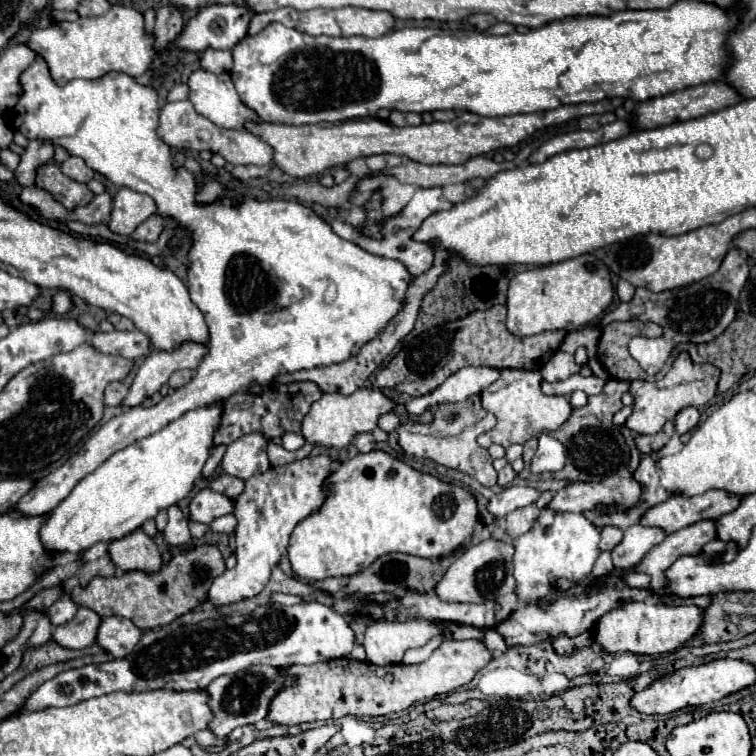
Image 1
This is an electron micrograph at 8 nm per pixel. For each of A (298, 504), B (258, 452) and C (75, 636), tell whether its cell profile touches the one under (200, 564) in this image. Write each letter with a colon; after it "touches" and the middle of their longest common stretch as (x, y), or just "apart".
A: touches (212, 583)
B: apart
C: touches (91, 609)

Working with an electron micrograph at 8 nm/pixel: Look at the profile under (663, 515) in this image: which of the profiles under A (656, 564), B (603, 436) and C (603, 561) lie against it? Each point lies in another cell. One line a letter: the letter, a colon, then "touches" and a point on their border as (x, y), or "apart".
A: touches (691, 524)
B: apart
C: apart

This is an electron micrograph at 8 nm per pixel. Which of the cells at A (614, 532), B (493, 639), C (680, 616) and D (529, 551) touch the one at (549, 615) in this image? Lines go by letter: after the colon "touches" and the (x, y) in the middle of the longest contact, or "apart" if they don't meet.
A: apart
B: touches (502, 636)
C: touches (615, 607)
D: touches (532, 602)

